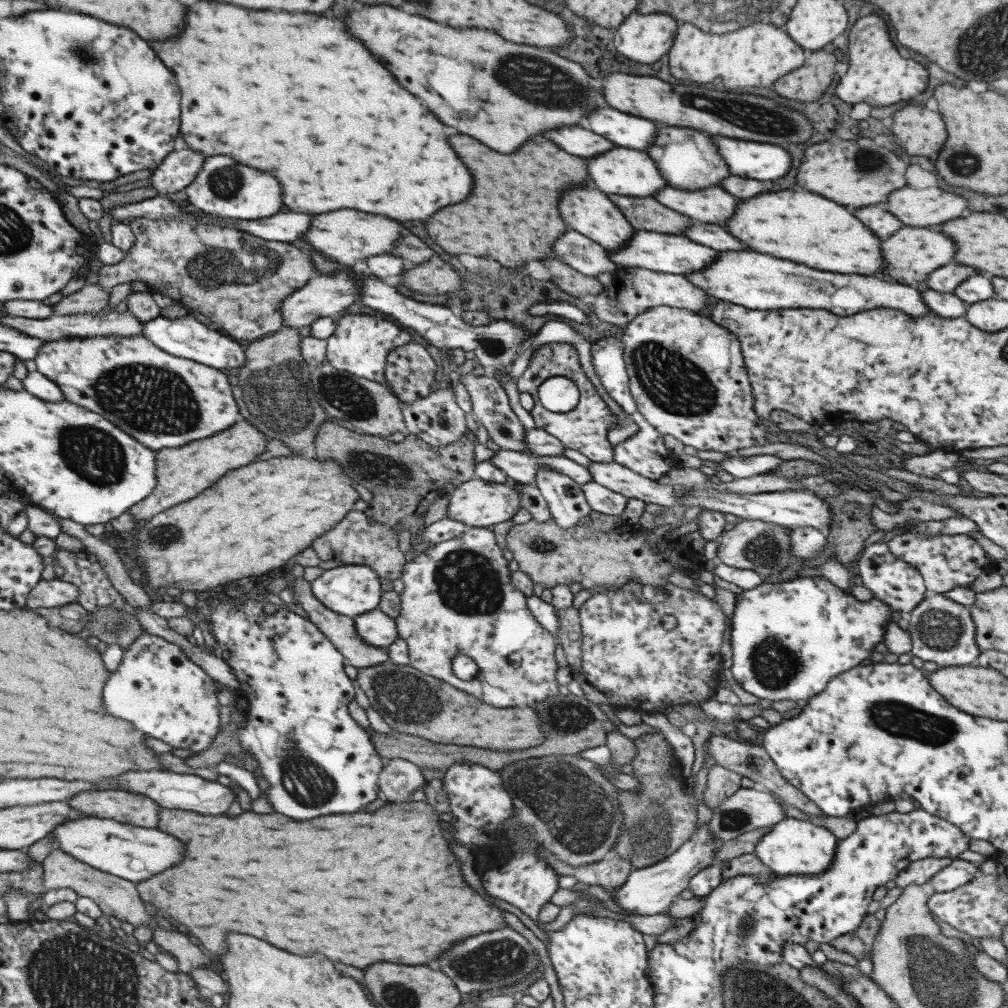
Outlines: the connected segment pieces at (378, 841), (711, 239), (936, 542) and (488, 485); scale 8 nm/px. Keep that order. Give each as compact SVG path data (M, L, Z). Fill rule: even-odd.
M425 801L422 802L402 802L402 803L388 803L377 809L373 812L358 812L358 814L338 814L338 816L322 816L322 818L314 818L314 820L308 820L308 822L296 822L296 820L292 820L292 818L282 818L282 814L254 814L254 812L244 812L244 814L240 814L240 816L236 816L236 818L230 818L230 816L226 816L226 814L216 814L216 816L204 816L204 814L196 814L196 812L190 812L190 810L168 810L168 808L160 808L160 822L158 822L158 830L162 830L162 832L168 832L168 834L172 834L172 836L176 836L178 840L182 840L184 842L184 846L186 846L186 854L184 854L184 860L178 864L178 866L172 866L172 868L168 868L168 870L164 870L164 872L160 872L160 874L156 874L154 878L148 878L146 882L140 882L140 884L136 884L136 888L138 888L138 892L140 892L140 898L142 900L146 900L146 902L152 902L152 906L156 906L158 910L166 910L174 920L178 920L180 924L184 924L194 936L198 936L200 938L200 942L204 944L204 948L206 950L210 950L212 954L224 954L228 948L226 948L226 932L240 932L240 934L250 934L250 936L256 936L256 938L262 938L262 940L266 940L266 942L270 942L272 946L278 946L278 948L282 948L282 950L288 950L288 952L292 952L292 954L300 954L300 956L308 956L308 954L312 954L312 952L320 952L320 954L324 954L326 958L330 958L330 960L334 960L334 962L344 962L344 964L348 964L348 966L356 966L356 968L368 968L370 964L374 964L374 962L396 962L396 964L410 964L410 966L414 966L414 964L430 964L432 960L436 960L442 952L446 952L454 942L460 942L462 938L468 938L468 936L474 936L474 934L482 934L482 932L490 932L490 930L500 930L502 926L508 926L506 922L504 922L504 916L502 916L502 912L498 910L498 908L492 908L490 904L486 904L486 900L480 896L480 894L476 894L464 880L462 880L462 872L460 872L460 862L454 858L454 854L448 850L448 842L446 842L446 838L442 836L442 828L440 828L440 820L438 820L438 815L440 812L433 809L430 804Z
M694 224L684 232L690 240L710 246L714 250L748 250L742 242L730 236L722 226L714 224Z
M913 531L898 534L888 541L887 546L890 553L918 570L918 573L924 578L924 585L929 593L943 594L954 590L955 587L966 588L974 584L980 575L996 573L998 570L996 560L986 554L974 538L966 534L924 537L918 531ZM951 558L958 558L962 562L962 566L958 570L950 568L948 560Z
M472 478L461 482L450 495L446 518L458 520L458 522L466 524L468 528L490 528L492 525L511 520L521 509L518 486L512 482L486 482L482 479Z

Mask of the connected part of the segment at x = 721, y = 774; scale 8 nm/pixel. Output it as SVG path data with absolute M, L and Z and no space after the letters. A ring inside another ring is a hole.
M711 763L707 776L707 786L703 792L706 806L710 809L716 809L728 797L732 797L737 790L741 789L740 780L739 774Z

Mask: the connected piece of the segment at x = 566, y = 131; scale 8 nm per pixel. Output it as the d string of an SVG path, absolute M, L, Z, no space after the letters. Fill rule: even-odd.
M564 126L564 128L556 128L556 130L548 130L544 132L546 138L550 138L552 142L556 142L564 152L574 154L574 156L582 156L582 158L590 158L600 154L602 150L614 148L614 144L590 130L578 128L578 126Z

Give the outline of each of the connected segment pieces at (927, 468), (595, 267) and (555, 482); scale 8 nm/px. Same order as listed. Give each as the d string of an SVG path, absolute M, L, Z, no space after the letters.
M937 448L925 455L902 455L902 464L908 472L914 472L918 476L938 479L942 470L954 468L958 462L959 453L955 451L946 452Z
M574 230L564 232L554 242L552 254L574 270L588 276L596 277L602 272L616 274L619 268L609 259L608 251L603 246Z
M541 466L536 473L534 484L546 499L551 518L558 527L568 529L588 519L592 509L584 497L581 484L565 474Z

